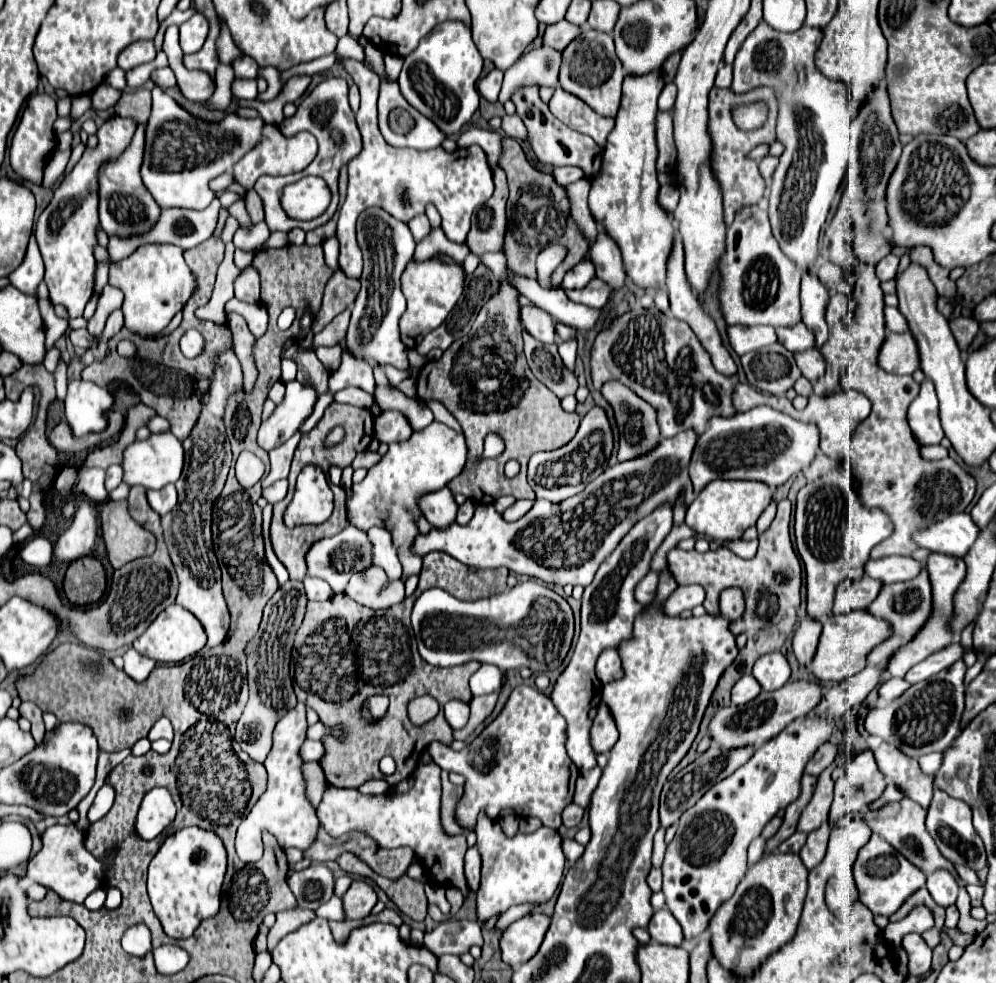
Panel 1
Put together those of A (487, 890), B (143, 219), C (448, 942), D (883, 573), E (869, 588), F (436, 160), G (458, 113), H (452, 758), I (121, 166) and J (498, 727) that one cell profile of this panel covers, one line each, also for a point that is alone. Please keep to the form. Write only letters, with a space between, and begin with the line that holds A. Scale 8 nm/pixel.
A
B I
C
D
E
F
G
H J

